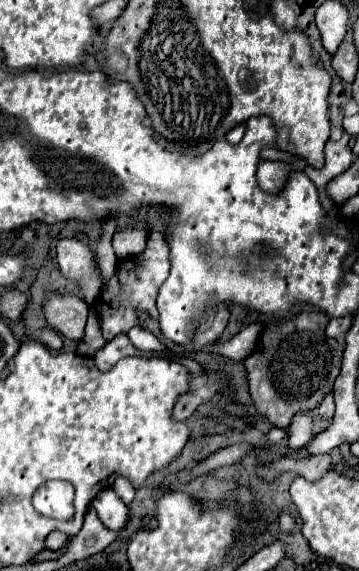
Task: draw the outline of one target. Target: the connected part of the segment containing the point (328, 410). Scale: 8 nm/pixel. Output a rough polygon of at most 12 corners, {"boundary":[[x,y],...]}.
{"boundary":[[328,394],[317,408],[321,417],[333,418],[334,396]]}

